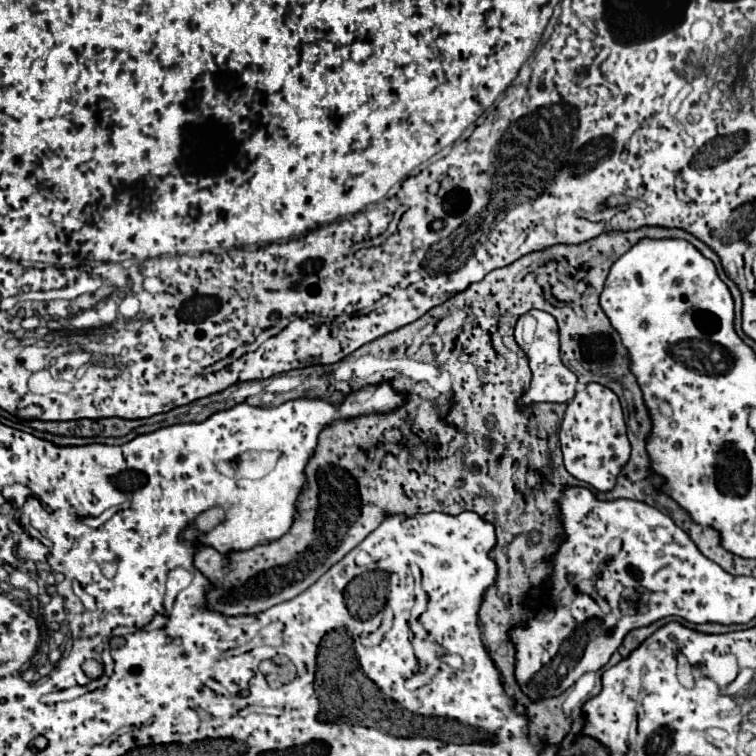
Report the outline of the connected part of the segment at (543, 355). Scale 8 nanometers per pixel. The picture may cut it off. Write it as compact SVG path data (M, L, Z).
M543 310L523 314L515 326L515 340L525 352L531 370L549 370L549 364L563 364L559 358L559 326L551 314Z

